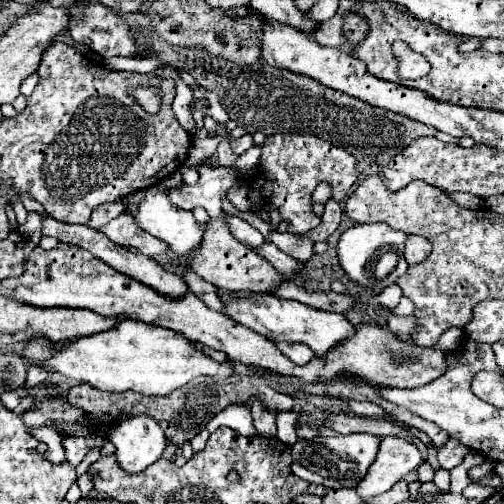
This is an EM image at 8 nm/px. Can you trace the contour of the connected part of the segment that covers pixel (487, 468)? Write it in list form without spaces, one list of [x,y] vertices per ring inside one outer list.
[[[485,461],[483,465],[477,465],[477,467],[473,467],[473,469],[469,471],[469,479],[471,479],[471,481],[479,481],[479,479],[483,479],[483,477],[489,475],[489,473],[493,473],[493,463],[491,463],[491,461]]]

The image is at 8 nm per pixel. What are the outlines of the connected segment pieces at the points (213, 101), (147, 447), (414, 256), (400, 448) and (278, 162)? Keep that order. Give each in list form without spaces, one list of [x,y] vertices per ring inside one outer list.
[[[200,85],[189,86],[194,93],[193,100],[197,100],[197,91],[202,91],[200,98],[206,99],[209,102],[209,109],[205,116],[210,116],[219,123],[225,123],[229,120],[229,115],[220,104],[219,97],[216,93],[209,91]]]
[[[135,415],[111,425],[109,441],[117,447],[119,465],[129,473],[147,469],[167,449],[167,437],[159,421],[149,415]]]
[[[407,235],[405,243],[405,259],[409,265],[421,263],[431,255],[431,241],[423,239],[419,235]]]
[[[383,437],[375,463],[369,467],[365,479],[355,487],[355,491],[363,501],[369,501],[371,497],[389,491],[409,471],[417,469],[419,463],[421,451],[411,441]]]
[[[279,133],[271,135],[263,147],[255,183],[259,185],[265,203],[275,207],[281,215],[281,221],[287,223],[287,233],[303,235],[321,223],[321,217],[311,209],[311,193],[315,191],[317,183],[329,181],[337,193],[337,201],[341,201],[351,193],[357,177],[357,159],[345,149],[339,149],[313,135]]]

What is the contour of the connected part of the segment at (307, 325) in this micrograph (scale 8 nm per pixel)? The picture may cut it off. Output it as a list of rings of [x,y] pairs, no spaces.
[[[219,289],[219,297],[225,303],[225,315],[233,321],[249,327],[259,335],[267,335],[271,341],[287,341],[287,343],[305,343],[311,345],[315,357],[327,355],[339,343],[351,339],[355,335],[355,327],[345,319],[345,315],[331,311],[315,311],[315,307],[307,307],[305,303],[295,303],[289,299],[279,299],[271,293],[249,293],[249,291],[225,291]]]

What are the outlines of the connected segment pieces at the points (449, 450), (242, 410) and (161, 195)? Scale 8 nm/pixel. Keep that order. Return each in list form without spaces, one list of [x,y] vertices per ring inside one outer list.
[[[449,439],[441,451],[439,451],[439,463],[441,463],[441,468],[448,471],[452,470],[463,461],[463,458],[469,452],[470,449],[459,443],[459,441]]]
[[[231,403],[231,407],[225,407],[217,419],[221,419],[221,427],[229,427],[243,437],[257,435],[249,407],[243,407],[241,403]]]
[[[151,187],[145,191],[145,199],[143,199],[143,203],[139,204],[135,220],[144,231],[169,243],[171,251],[177,255],[187,255],[189,251],[197,249],[203,243],[205,231],[209,227],[209,223],[199,223],[191,211],[183,211],[177,205],[173,205],[169,201],[167,193],[157,187]]]

